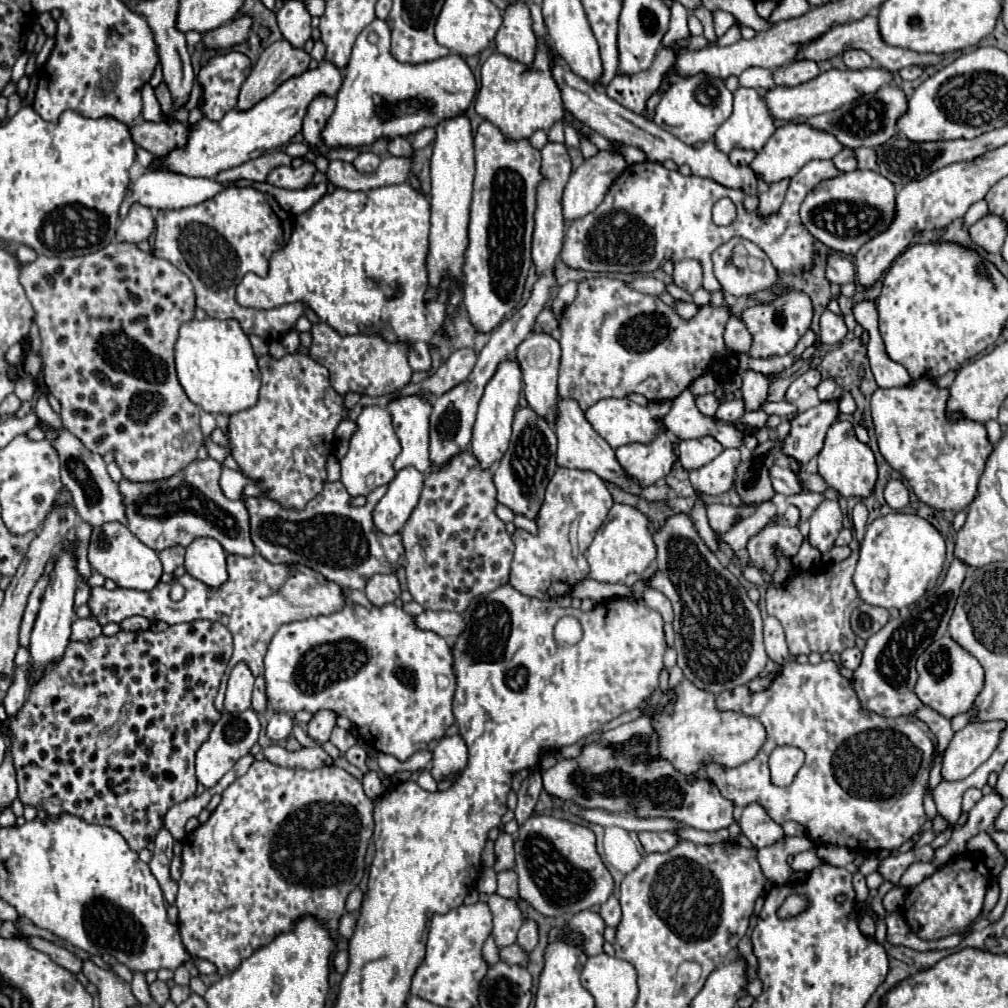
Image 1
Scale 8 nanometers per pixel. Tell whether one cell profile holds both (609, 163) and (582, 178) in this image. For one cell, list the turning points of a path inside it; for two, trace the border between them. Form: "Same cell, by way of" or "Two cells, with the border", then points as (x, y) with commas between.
Same cell, by way of (595, 171)

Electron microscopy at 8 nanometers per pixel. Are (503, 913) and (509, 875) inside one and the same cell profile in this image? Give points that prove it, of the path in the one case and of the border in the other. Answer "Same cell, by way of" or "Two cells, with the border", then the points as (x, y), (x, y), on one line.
Two cells, with the border (496, 893), (502, 896), (502, 898), (516, 902), (516, 906), (520, 909), (525, 921)

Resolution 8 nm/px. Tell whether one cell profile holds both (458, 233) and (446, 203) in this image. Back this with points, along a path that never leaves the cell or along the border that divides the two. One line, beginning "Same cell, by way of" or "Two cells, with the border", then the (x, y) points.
Same cell, by way of (455, 215)

